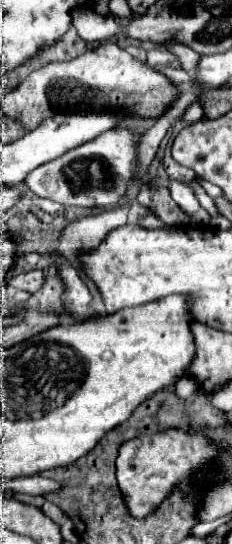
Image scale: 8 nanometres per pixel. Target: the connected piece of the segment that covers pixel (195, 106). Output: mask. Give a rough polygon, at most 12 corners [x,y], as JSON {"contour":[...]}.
{"contour":[[193,103],[180,119],[193,124],[203,116],[199,103]]}

